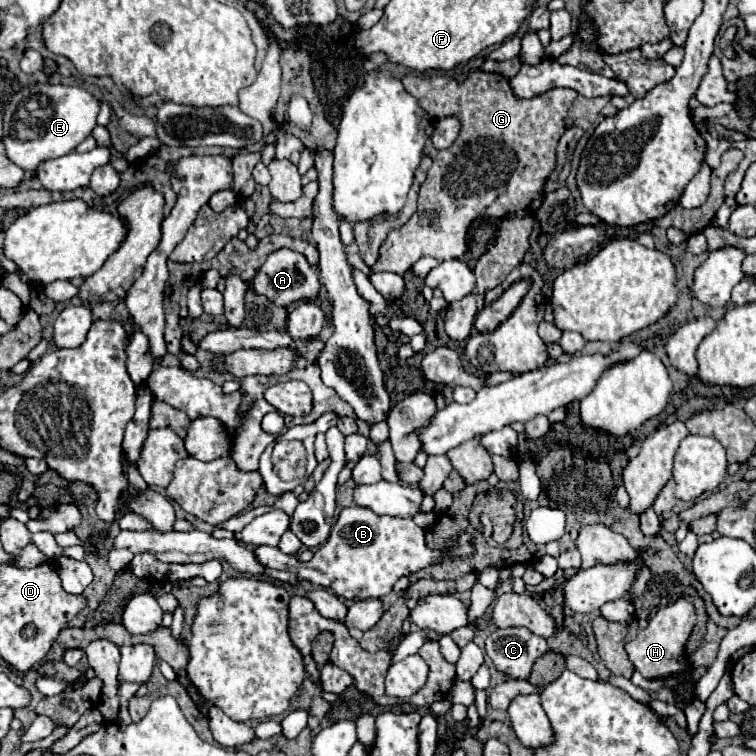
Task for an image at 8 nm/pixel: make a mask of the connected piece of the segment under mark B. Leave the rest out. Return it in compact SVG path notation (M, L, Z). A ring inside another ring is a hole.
M361 506L341 510L335 526L331 528L327 544L321 544L309 562L299 562L297 556L283 554L279 548L271 546L257 546L253 552L259 564L265 568L299 574L299 578L323 588L331 588L335 594L347 600L381 598L393 590L393 584L401 576L415 574L441 556L441 552L427 548L425 530L411 518L379 516Z

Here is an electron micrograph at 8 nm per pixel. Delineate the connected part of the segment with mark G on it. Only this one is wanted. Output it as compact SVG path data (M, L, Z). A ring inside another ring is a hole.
M483 70L471 72L463 82L445 74L405 76L403 86L407 88L407 92L411 92L411 96L419 100L419 106L423 106L425 112L431 112L431 116L455 116L461 122L461 132L453 146L449 146L447 150L439 150L433 158L427 180L421 184L419 190L419 210L411 216L407 224L389 232L379 250L377 262L371 266L371 274L405 274L421 256L433 256L439 262L463 258L467 230L475 218L513 218L535 214L543 202L543 184L555 168L555 148L557 140L565 132L567 110L577 96L575 90L553 88L533 100L519 100L513 94L505 76ZM507 148L515 154L515 162L511 164L507 164Z

